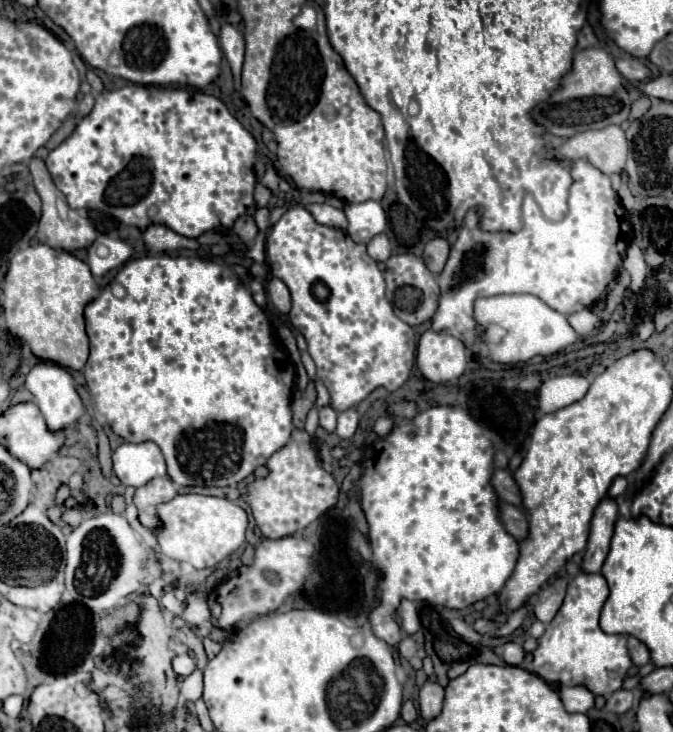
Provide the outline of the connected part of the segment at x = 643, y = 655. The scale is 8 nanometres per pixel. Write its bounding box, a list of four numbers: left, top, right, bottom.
[627,637,651,667]

